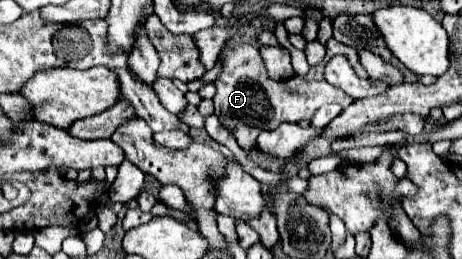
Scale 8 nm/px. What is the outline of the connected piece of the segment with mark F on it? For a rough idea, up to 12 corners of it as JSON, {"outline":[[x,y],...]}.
{"outline":[[229,43],[215,115],[245,151],[281,123],[353,97],[323,79],[267,77],[259,49]]}

